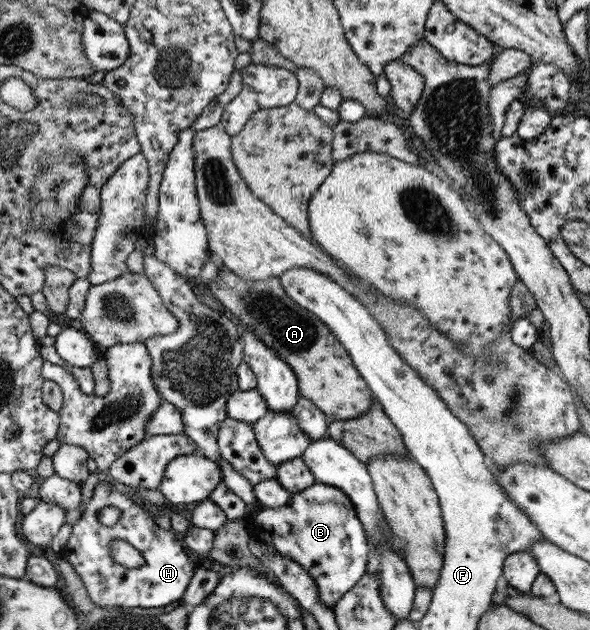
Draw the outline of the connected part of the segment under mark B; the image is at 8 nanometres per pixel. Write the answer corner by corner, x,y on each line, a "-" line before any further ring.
316,481
311,487
297,491
291,495
291,503
277,509
262,508
255,517
244,520
250,535
270,544
283,556
293,558
305,568
315,581
319,602
334,608
335,604
345,595
367,571
368,553
370,551
367,533
357,516
355,505
347,494
339,488

